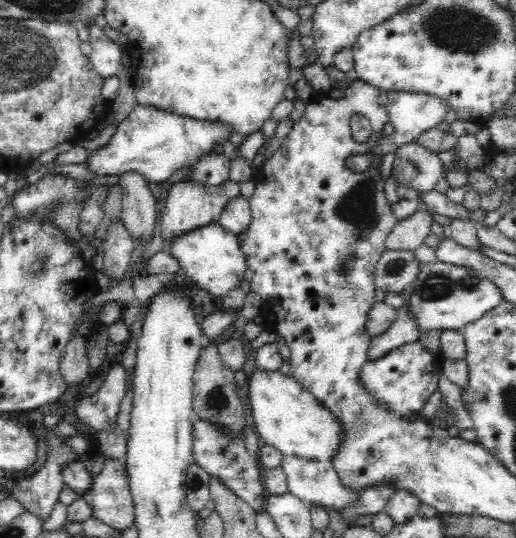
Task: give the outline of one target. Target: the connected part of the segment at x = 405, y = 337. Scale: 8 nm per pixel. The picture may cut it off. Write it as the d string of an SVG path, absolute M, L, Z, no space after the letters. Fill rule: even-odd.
M410 285L400 294L404 298L404 305L397 310L397 316L390 328L378 336L372 337L369 348L369 360L376 360L387 352L400 348L403 344L410 344L418 341L422 330L417 325L418 321L412 315L410 300L412 300L413 286Z

